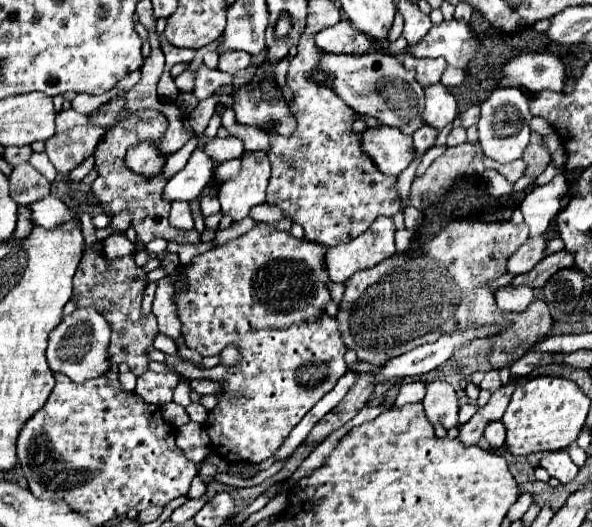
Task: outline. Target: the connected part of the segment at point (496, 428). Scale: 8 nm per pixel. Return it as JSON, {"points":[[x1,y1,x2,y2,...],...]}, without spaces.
{"points":[[491,422,491,424,487,424,487,428,485,428,485,438,487,438,487,442,489,442,491,446,495,446,495,448,503,446,503,442,505,442,505,426,503,426,501,422]]}

